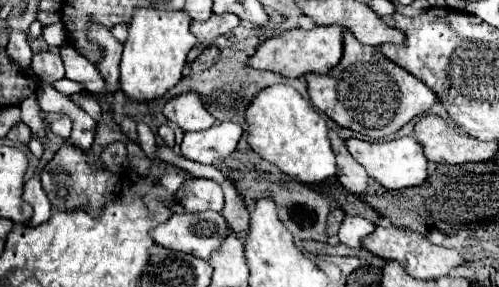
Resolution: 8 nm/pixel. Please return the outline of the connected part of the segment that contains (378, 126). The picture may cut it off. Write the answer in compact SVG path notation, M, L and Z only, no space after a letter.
M349 31L343 33L343 59L325 75L309 73L309 97L317 109L341 127L359 131L373 139L383 139L399 131L413 117L429 111L437 97L423 81L387 59L377 47L367 47Z

